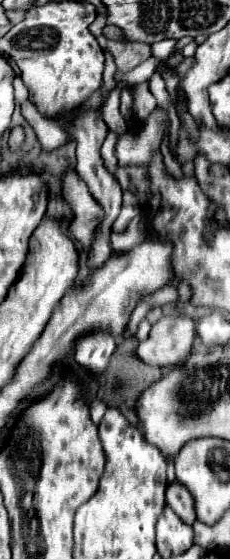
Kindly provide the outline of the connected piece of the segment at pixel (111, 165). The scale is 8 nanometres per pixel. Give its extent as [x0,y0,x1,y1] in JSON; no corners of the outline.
[101,131,118,169]

